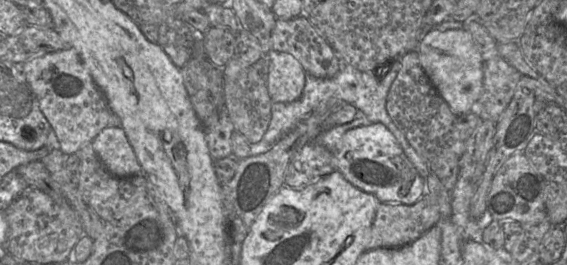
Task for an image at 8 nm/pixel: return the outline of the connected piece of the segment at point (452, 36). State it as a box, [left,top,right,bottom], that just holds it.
[417,26,484,114]

